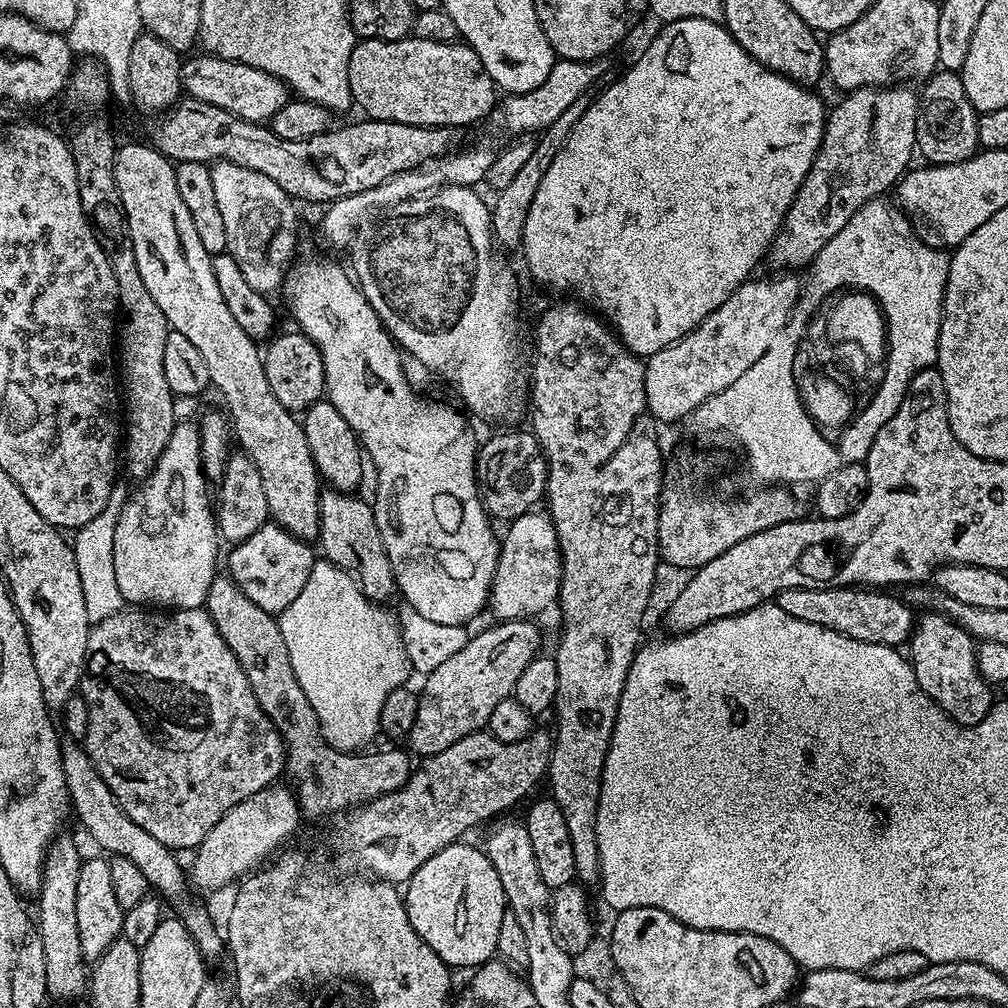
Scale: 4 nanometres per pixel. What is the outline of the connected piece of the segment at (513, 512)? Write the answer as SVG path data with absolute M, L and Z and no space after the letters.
M516 430L497 431L500 432L497 436L490 437L485 444L483 441L478 452L478 464L482 469L482 499L504 522L511 522L515 516L539 505L536 503L545 499L548 486L548 462L540 441L531 431L512 431Z

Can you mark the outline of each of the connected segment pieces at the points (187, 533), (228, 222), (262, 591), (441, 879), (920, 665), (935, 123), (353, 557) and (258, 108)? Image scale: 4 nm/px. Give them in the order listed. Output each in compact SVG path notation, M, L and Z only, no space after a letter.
M177 423L169 433L171 443L163 460L151 465L151 471L143 477L144 485L131 493L133 498L144 498L144 574L134 574L142 570L130 570L124 546L114 548L114 573L121 598L132 606L155 606L160 610L199 608L208 599L208 591L218 577L216 555L222 541L216 526L213 497L208 497L208 484L204 481L206 465L202 455L201 431L195 423Z
M217 159L211 169L214 198L226 226L227 255L238 262L242 278L246 278L254 290L270 294L281 285L285 264L297 241L297 234L291 231L292 215L297 212L293 199L282 186L266 178L266 174L234 161Z
M275 522L263 524L250 538L235 545L228 556L230 579L240 588L242 594L262 610L279 614L284 612L302 594L302 586L312 573L314 557L307 543L291 536L285 528Z
M462 843L446 845L416 871L406 885L406 905L410 926L425 940L430 949L438 954L442 962L452 970L475 970L497 955L496 943L499 942L500 931L504 928L506 901L502 881L487 851L480 849L479 852L478 849Z
M928 614L919 617L910 637L910 644L916 648L916 651L910 654L910 663L918 678L918 686L926 690L928 697L957 724L972 728L975 725L972 720L978 723L982 722L982 718L986 718L987 712L984 708L991 710L994 692L991 687L984 692L990 684L979 673L972 676L972 671L976 669L973 637L964 640L968 633L960 636L964 629L956 632L960 625L952 620L944 624L947 619L943 614L938 620L931 620Z
M937 70L923 81L924 89L918 92L916 109L915 151L925 156L929 165L961 164L976 155L977 111L966 98L959 75L955 72Z
M324 490L320 494L320 534L318 544L324 547L329 561L337 562L345 571L356 577L365 596L376 598L380 587L389 583L390 569L386 563L384 546L380 543L380 531L376 525L376 514L371 503L359 500L359 495L335 490Z
M211 54L204 60L204 80L196 72L185 71L182 84L185 89L196 92L204 84L204 104L213 104L221 108L240 122L247 122L253 126L260 126L271 121L282 106L286 106L290 99L290 88L285 81L269 72L258 70L249 64L241 64L239 60L225 60L219 54Z

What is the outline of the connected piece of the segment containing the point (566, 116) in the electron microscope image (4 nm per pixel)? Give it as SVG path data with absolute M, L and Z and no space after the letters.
M586 90L578 98L574 98L574 101L568 105L565 112L539 135L539 138L541 138L540 140L537 139L530 158L527 160L525 166L522 166L522 170L514 176L510 185L504 187L500 193L497 193L495 197L496 202L492 204L491 214L495 241L499 245L502 243L506 247L512 248L515 245L517 247L521 243L525 226L525 216L528 213L530 202L533 201L538 184L541 182L541 176L545 173L546 166L549 165L554 154L564 144L565 138L569 136L569 130L577 124L579 118L582 118L582 114L585 113L585 110L590 107L594 100L595 93L590 90Z

